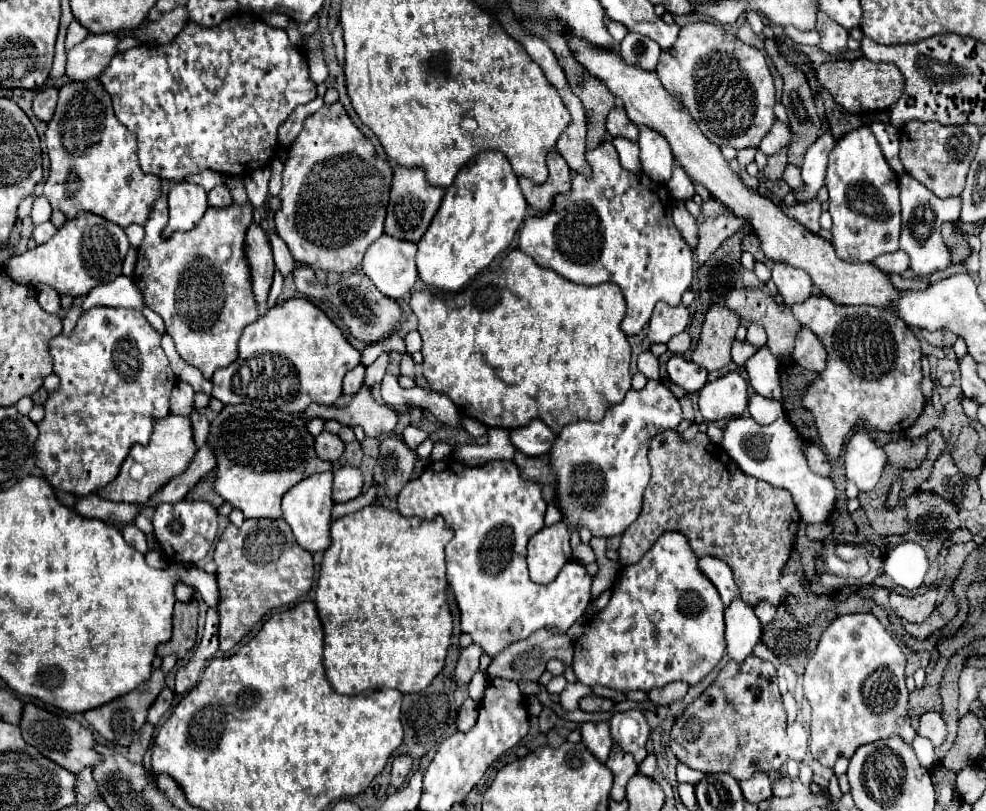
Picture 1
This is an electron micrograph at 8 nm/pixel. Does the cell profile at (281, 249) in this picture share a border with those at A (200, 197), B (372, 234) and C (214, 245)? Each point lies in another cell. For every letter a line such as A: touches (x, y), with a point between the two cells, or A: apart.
A: apart
B: touches (287, 246)
C: apart

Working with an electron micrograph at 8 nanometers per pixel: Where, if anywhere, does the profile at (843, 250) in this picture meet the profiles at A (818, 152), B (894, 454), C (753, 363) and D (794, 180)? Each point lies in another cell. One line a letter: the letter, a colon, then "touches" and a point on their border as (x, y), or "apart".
A: touches (827, 162)
B: apart
C: apart
D: apart

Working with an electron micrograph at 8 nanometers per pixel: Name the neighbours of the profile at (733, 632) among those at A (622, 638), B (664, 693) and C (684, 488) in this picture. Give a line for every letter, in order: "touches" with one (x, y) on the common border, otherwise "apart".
A: touches (724, 630)
B: apart
C: touches (746, 602)

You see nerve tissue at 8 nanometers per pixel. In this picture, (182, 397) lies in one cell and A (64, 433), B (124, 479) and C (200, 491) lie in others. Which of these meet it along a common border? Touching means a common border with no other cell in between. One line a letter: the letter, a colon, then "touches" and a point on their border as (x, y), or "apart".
A: touches (170, 396)
B: touches (179, 414)
C: apart

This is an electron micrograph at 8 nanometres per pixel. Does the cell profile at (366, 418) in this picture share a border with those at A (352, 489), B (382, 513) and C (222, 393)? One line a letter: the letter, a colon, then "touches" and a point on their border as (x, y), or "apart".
A: apart
B: apart
C: touches (316, 403)

